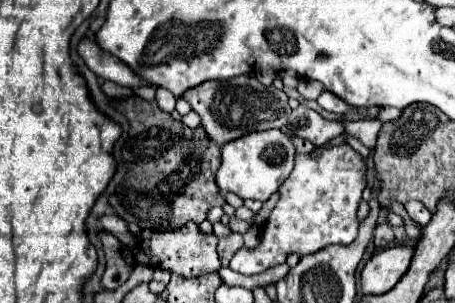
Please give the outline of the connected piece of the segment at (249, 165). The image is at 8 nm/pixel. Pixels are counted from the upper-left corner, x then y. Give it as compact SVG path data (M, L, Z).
M279 129L247 133L247 137L239 137L223 145L221 151L223 163L215 175L221 193L231 191L237 193L241 199L259 199L259 201L267 201L271 193L275 193L281 187L281 183L289 177L297 155L291 137Z

